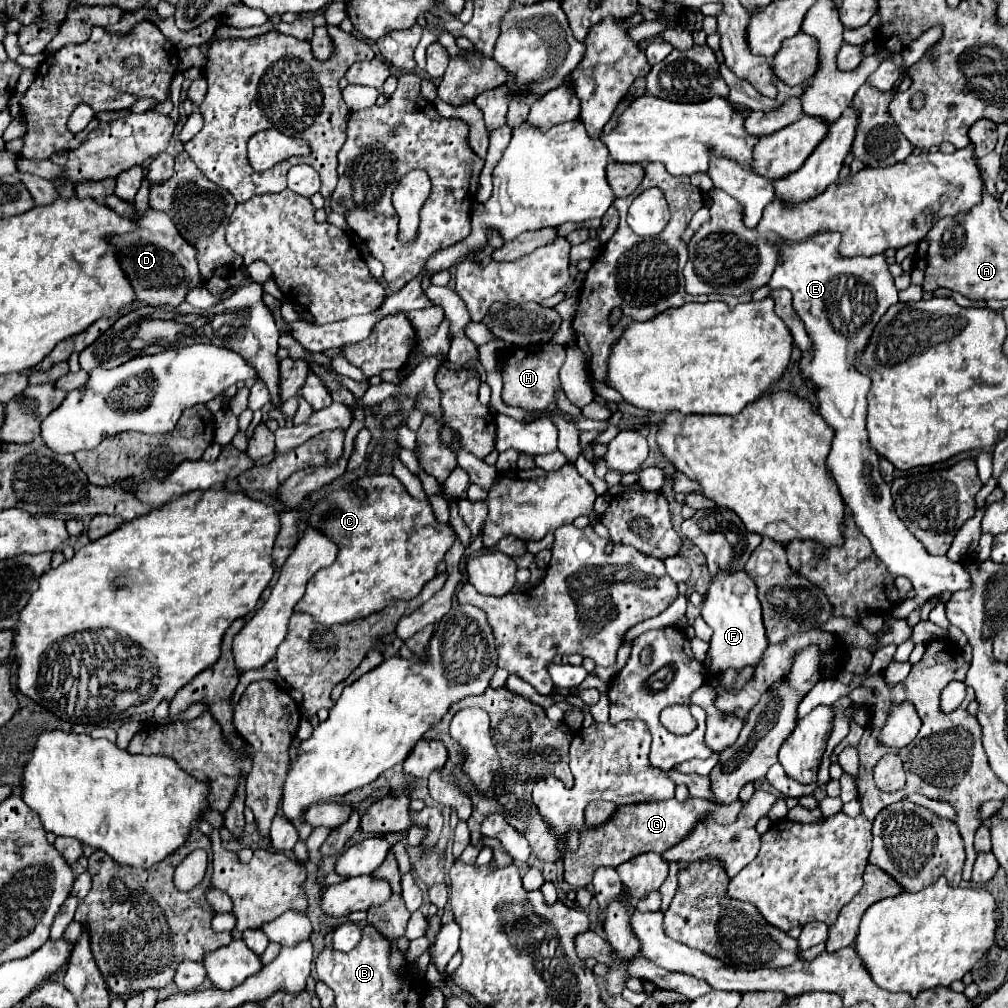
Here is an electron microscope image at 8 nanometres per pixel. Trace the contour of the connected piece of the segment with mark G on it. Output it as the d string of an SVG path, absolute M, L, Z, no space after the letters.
M673 797L667 801L631 803L631 805L617 807L617 811L603 825L583 829L583 833L579 835L577 851L573 851L563 859L563 865L565 865L563 881L573 889L587 887L593 879L593 873L599 867L617 867L633 859L635 855L647 853L647 851L663 853L667 847L673 847L675 843L679 843L679 839L683 839L683 835L687 835L687 831L691 831L691 827L695 827L695 823L703 819L705 813L713 813L715 819L719 819L719 823L731 823L735 821L739 807L743 807L741 801L719 807L719 805L707 803L707 799L697 799L697 797L687 797L683 803L679 803Z

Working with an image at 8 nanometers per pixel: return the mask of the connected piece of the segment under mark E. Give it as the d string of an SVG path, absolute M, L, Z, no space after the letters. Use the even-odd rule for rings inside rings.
M819 233L811 239L795 243L795 245L779 245L781 265L777 265L769 284L752 293L752 300L763 300L769 297L769 293L775 291L775 289L789 289L793 293L793 307L799 313L799 317L803 319L805 329L813 339L813 351L803 353L803 359L801 359L803 379L819 385L819 389L815 391L819 411L821 411L823 419L835 429L835 439L833 439L831 453L827 457L827 467L829 467L829 471L831 471L831 475L833 475L833 479L839 487L839 493L841 493L845 505L851 507L857 527L871 541L873 551L877 553L877 557L887 565L887 569L895 577L905 575L907 579L911 579L913 589L915 589L915 599L901 603L899 609L897 609L897 617L907 617L913 609L925 605L933 595L937 595L941 591L969 589L971 587L971 575L969 575L969 571L963 563L953 563L945 555L929 555L925 551L925 547L903 525L903 521L897 517L897 513L893 509L893 499L891 499L889 485L883 481L883 477L879 473L879 455L875 455L871 451L869 439L867 439L867 427L865 427L867 401L865 401L865 397L867 397L867 391L871 387L871 379L867 375L859 373L855 369L855 363L857 363L859 351L863 351L863 347L867 345L867 339L869 339L875 323L899 299L897 299L897 289L893 285L893 277L889 273L889 265L885 261L885 257L875 255L875 257L839 259L839 255L837 255L839 239L841 239L839 233ZM843 277L845 277L845 295L843 295L845 301L843 301L843 307L837 307L837 303L839 303L837 293L839 293L839 285L841 285Z

